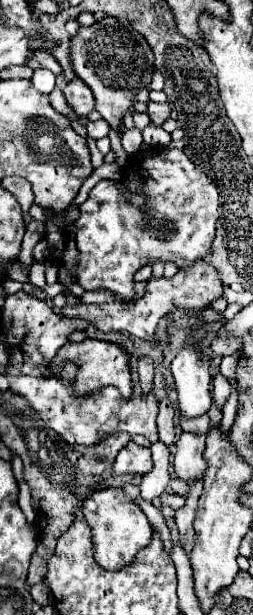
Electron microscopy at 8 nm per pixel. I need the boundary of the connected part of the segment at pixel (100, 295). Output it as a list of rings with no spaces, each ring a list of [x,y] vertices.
[[[85,292],[81,298],[81,304],[103,304],[103,302],[119,302],[107,292]]]

